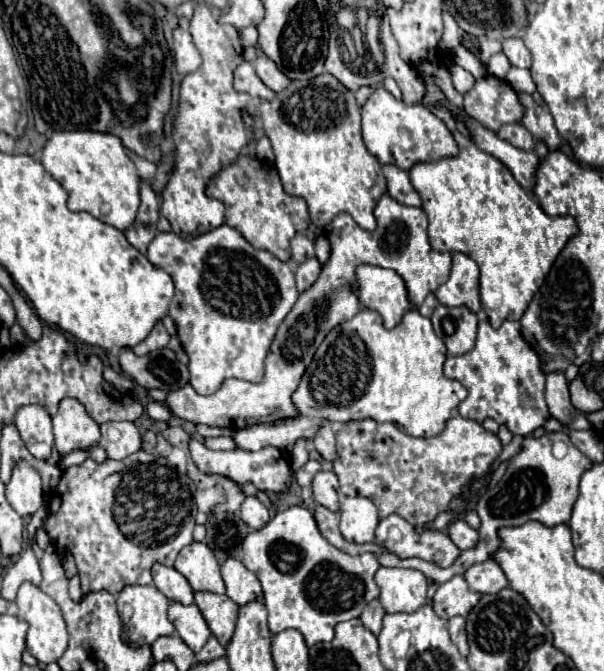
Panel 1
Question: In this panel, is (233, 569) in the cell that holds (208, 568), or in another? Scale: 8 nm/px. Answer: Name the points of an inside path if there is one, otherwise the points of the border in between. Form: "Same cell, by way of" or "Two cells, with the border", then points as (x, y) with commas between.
Two cells, with the border (221, 565), (221, 575), (225, 584), (225, 593)

